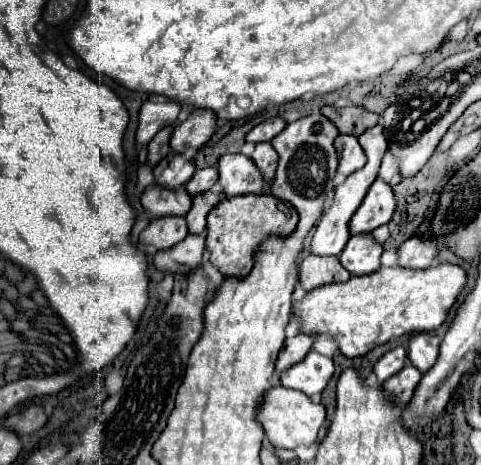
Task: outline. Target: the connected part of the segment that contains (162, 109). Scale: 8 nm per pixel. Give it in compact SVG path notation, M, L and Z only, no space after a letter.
M147 101L143 103L141 111L139 111L139 127L137 127L137 143L139 145L147 145L155 133L159 133L163 127L171 125L177 115L179 115L181 107L173 101Z

